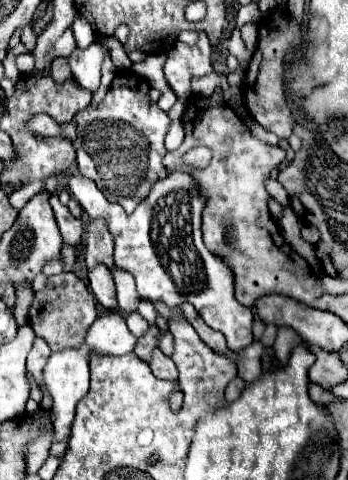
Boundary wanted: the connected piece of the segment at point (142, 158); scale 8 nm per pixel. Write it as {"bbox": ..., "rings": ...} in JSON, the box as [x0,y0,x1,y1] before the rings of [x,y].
{"bbox":[73,70,171,214],"rings":[[[133,70],[117,72],[117,80],[107,90],[105,100],[89,104],[87,110],[77,112],[73,118],[77,124],[73,148],[79,172],[93,180],[109,202],[123,206],[127,214],[149,196],[149,190],[157,180],[167,176],[163,168],[163,156],[167,154],[163,140],[171,120],[149,100],[149,90],[149,82]]]}

